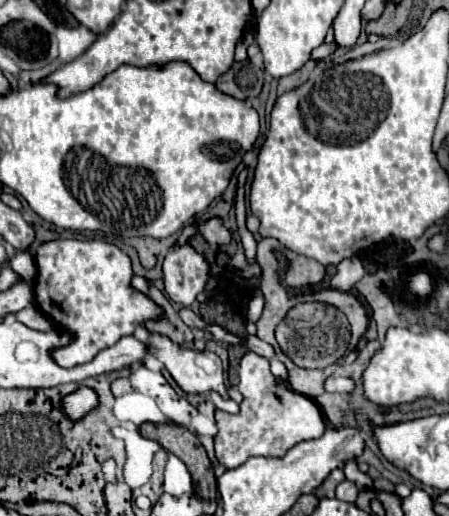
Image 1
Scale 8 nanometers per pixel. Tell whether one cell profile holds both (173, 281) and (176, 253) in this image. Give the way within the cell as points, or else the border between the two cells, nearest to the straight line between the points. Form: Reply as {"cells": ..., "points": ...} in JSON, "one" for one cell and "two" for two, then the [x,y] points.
{"cells":"one","points":[[171,278]]}

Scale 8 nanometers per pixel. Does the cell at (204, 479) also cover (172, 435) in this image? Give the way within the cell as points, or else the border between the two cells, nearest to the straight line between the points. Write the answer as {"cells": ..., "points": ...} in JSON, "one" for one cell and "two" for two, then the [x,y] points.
{"cells":"one","points":[[195,454]]}

